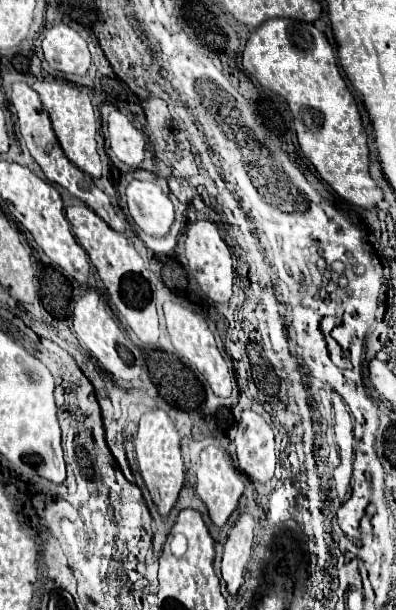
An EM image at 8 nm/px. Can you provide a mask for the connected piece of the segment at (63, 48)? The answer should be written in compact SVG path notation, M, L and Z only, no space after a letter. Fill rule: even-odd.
M57 23L45 31L43 53L47 63L65 75L85 75L89 69L89 49L87 41L69 25Z

